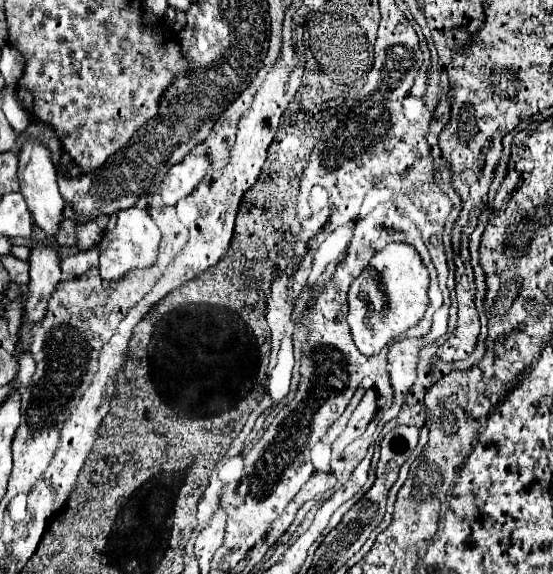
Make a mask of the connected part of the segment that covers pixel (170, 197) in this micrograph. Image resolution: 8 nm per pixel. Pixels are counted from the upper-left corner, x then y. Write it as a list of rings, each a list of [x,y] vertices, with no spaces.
[[[190,153],[178,165],[172,165],[170,173],[166,173],[166,181],[162,181],[160,185],[160,195],[164,205],[176,205],[178,199],[190,195],[206,175],[210,165],[212,163],[208,155],[198,155],[198,153]]]

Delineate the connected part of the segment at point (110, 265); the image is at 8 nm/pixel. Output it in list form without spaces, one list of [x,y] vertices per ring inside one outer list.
[[[130,207],[130,209],[122,209],[118,213],[118,223],[114,231],[106,231],[98,251],[100,251],[100,275],[104,279],[118,279],[124,273],[128,273],[130,269],[142,269],[142,267],[150,267],[154,265],[156,257],[158,257],[158,247],[160,247],[160,229],[158,225],[152,221],[152,217],[138,207]]]

